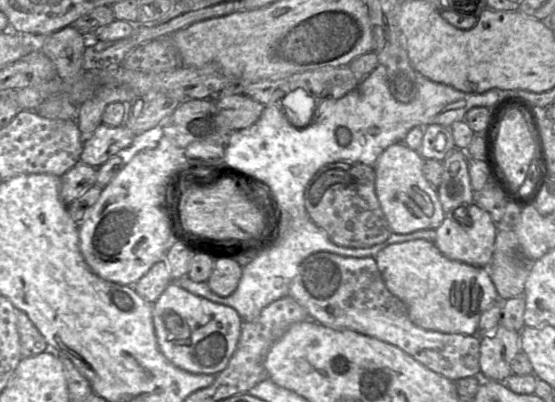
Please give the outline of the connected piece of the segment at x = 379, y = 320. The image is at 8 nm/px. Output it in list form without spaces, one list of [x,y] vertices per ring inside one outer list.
[[[314,253],[299,266],[290,283],[288,296],[305,308],[314,321],[332,329],[352,330],[394,345],[450,381],[481,375],[481,338],[424,330],[414,325],[406,305],[387,289],[374,257]]]

